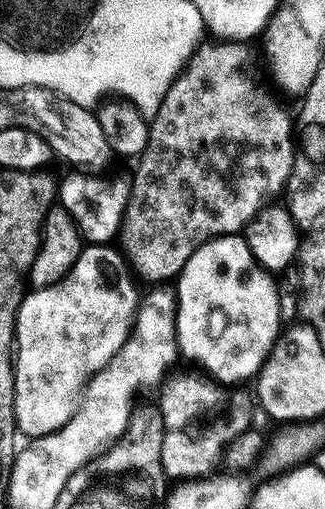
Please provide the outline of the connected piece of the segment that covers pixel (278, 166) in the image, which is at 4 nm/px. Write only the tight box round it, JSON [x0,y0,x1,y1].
[118,41,298,285]

